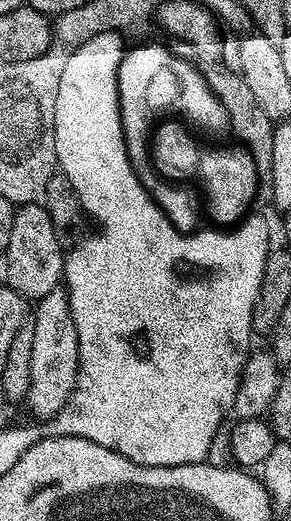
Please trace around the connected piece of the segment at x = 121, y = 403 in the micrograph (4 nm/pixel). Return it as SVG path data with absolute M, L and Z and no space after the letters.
M114 31L111 33L100 33L91 39L87 39L87 43L83 43L77 48L67 59L67 67L63 67L63 79L59 79L59 95L55 95L55 151L57 152L57 163L60 172L67 175L67 179L71 179L71 187L75 187L75 191L79 195L79 199L83 203L86 214L90 218L93 217L101 224L101 234L98 237L92 235L86 236L80 243L72 246L68 250L65 259L65 272L63 274L64 288L69 290L69 302L71 303L71 313L75 319L75 327L79 331L79 367L77 368L77 388L69 397L69 402L59 410L56 417L44 422L44 432L49 435L60 435L63 437L82 437L88 441L99 443L108 449L114 449L117 453L122 453L127 459L131 459L137 465L200 465L206 460L205 457L209 453L209 448L213 445L213 440L217 437L217 432L221 429L221 420L233 408L233 400L237 394L237 388L241 382L241 372L245 366L245 361L251 356L251 348L249 349L249 340L255 337L253 331L253 308L255 307L255 299L259 295L259 283L263 283L263 267L265 260L271 248L269 242L269 225L261 217L246 216L236 227L230 228L228 231L218 231L216 228L208 227L202 233L200 231L181 232L169 221L168 216L161 210L160 206L153 200L152 194L141 185L141 177L135 165L129 159L129 153L125 150L124 144L119 143L119 122L121 119L121 103L117 99L117 72L121 66L121 59L126 52L127 45L121 42L122 34Z

